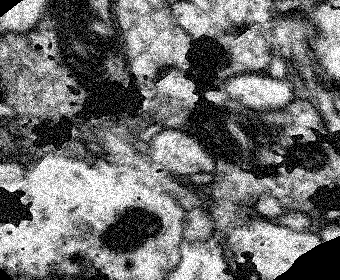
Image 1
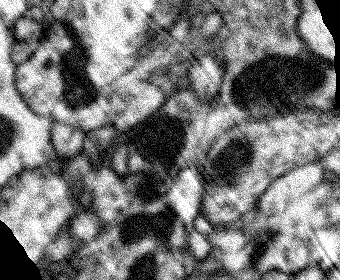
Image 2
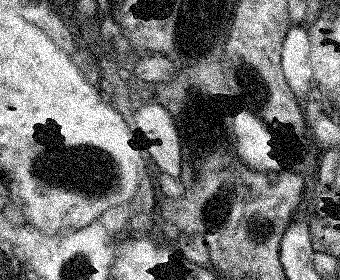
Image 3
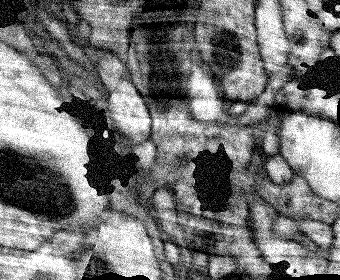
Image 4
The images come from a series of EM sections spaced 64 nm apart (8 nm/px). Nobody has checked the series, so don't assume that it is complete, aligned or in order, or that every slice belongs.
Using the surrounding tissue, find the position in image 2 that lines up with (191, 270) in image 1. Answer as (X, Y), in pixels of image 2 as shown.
(27, 124)

